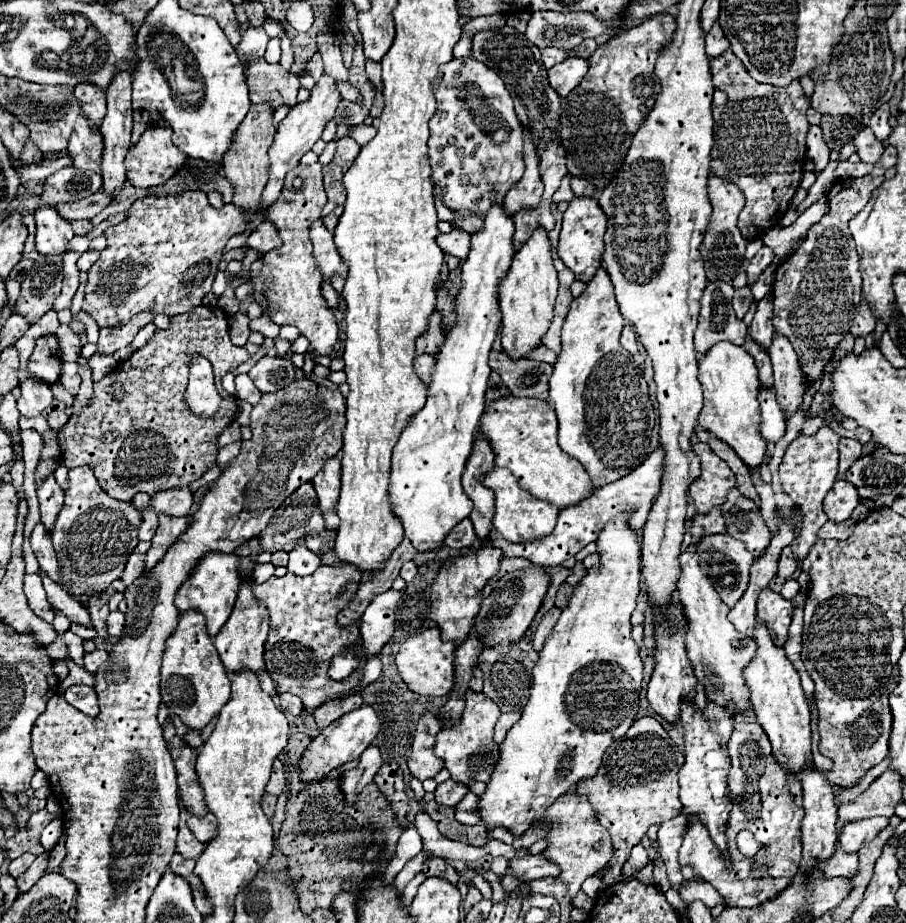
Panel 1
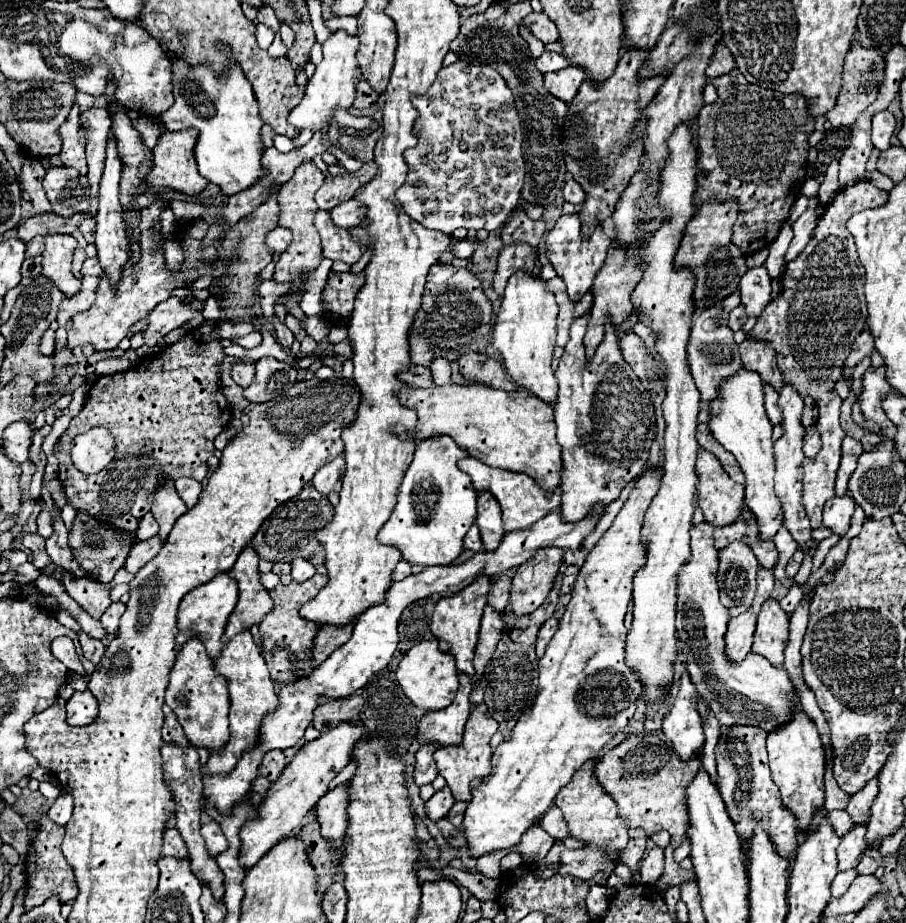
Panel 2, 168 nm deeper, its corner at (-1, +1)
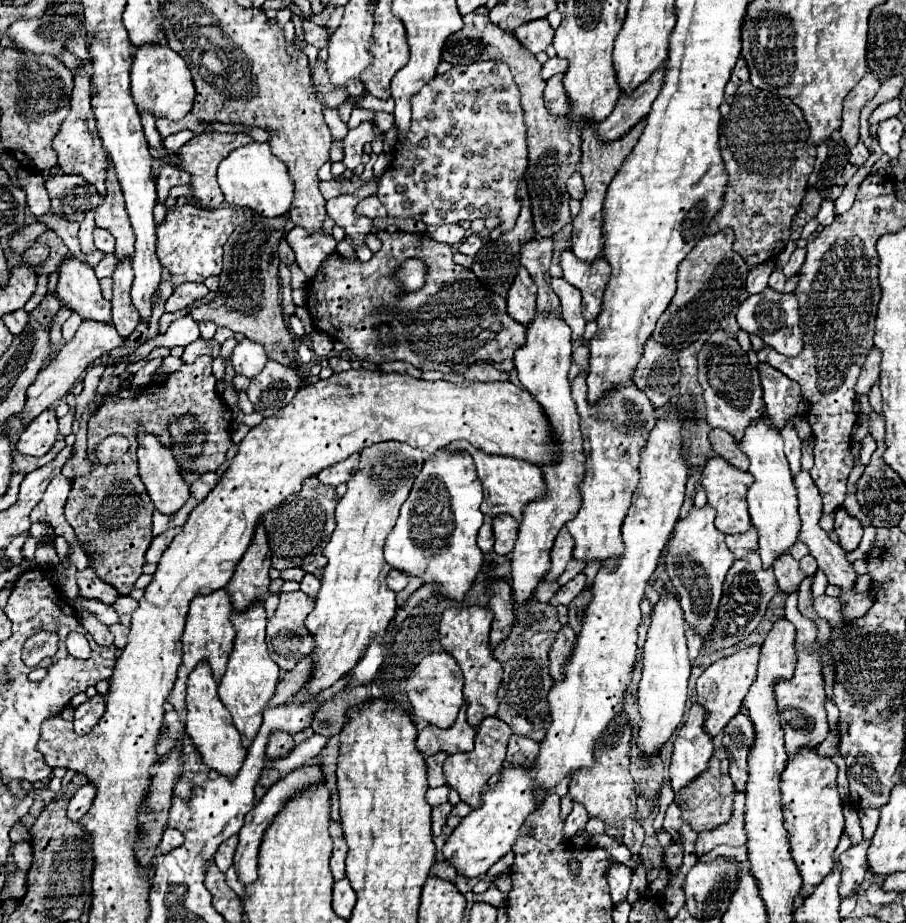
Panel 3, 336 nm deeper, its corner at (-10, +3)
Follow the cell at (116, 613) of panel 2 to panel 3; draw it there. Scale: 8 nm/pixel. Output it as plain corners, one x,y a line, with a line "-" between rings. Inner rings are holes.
119,596
119,598
117,598
117,602
113,604
113,608
117,610
119,622
121,622
123,626
129,626
129,624
131,624
131,614
137,610
137,606
139,606
139,602
133,600
131,596

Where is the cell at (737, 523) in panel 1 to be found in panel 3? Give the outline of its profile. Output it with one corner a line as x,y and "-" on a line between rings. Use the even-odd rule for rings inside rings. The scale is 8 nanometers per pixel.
791,554
781,556
781,560
777,560
777,564
773,566
773,570
775,570
775,576
777,576
777,582
779,582
781,592
785,592
785,594
797,592
799,590
799,584
807,578
801,572
799,562

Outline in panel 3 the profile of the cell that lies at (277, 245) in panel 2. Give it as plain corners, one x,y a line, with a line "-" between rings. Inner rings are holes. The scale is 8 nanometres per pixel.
295,226
287,234
287,242
289,242
289,246
295,252
299,268
309,278
315,276
317,268
323,262
323,256
331,254
335,250
335,246
337,246
335,238
331,234
327,234
325,230
321,230
321,232
307,232
305,228
299,228
299,226

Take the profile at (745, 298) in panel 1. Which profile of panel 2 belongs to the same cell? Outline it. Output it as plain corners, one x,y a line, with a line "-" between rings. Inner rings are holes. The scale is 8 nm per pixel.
738,304
738,306
730,312
730,326
732,326
732,330
734,330
734,332
740,330
746,320
748,320
748,314
746,314
746,310
744,310
744,304

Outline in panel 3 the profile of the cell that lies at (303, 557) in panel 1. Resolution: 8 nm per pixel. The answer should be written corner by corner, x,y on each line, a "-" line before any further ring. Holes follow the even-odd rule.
305,574
305,578
301,580
301,592
305,592
309,598
317,598
319,592
319,580
313,574

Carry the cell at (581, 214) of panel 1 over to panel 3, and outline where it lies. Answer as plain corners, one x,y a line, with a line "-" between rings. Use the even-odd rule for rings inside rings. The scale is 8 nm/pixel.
565,250
561,254
561,268
563,268
563,278
577,286
583,294
583,316
587,322
597,320
597,316
603,310
603,292
607,288
611,270
609,264
599,258
593,264
585,264
573,256
571,250

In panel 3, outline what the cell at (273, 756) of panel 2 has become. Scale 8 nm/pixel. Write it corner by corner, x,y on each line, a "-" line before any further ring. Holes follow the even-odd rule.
283,730
273,732
273,734
269,736
265,754
267,754
269,760
281,758
281,756
285,756
285,754
293,748
293,744
295,744
295,742
293,742
293,736
291,736
291,734
287,734
287,732
283,732

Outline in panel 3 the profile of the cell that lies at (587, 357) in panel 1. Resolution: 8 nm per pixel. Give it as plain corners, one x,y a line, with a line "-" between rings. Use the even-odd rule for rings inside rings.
587,372
577,376
571,384
583,432
583,450
587,456
587,472
581,484
583,504
577,516
565,526
575,540
575,560
581,560
585,564
605,564
607,560
617,562
623,554
621,524
639,482
639,450
645,446
645,440
653,430
657,418
649,398
641,394
635,384
613,390
597,404
587,404
585,376

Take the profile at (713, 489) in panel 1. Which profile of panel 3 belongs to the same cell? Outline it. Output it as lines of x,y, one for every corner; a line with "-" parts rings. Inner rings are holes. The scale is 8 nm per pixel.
715,456
713,460
707,462
707,466
703,470
703,476
701,476
701,486
707,492
707,502
717,510
715,526
717,526
719,532
741,534
741,532
747,532
751,528
749,512
747,512
747,504
745,504
749,484
753,484
753,476
749,476
749,472
743,472
735,466
729,466
723,458

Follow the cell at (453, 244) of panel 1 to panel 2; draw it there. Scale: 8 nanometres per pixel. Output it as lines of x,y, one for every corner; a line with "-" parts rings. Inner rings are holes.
456,240
454,246
452,246
452,254
456,258
470,258
474,252
474,242
472,240

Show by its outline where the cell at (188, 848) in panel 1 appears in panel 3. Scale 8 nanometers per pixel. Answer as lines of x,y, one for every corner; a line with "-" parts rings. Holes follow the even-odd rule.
167,828
163,832
163,840
159,844
159,850
165,854
165,852
171,852
173,848
177,848
181,844
183,844
183,834
179,830
175,830
175,828

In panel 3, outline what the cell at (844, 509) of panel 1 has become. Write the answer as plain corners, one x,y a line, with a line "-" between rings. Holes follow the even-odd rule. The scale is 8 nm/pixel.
839,508
837,514
835,514
835,532
837,532
839,544
845,552
855,550
861,542
861,536
863,536
859,520
851,518
843,508

